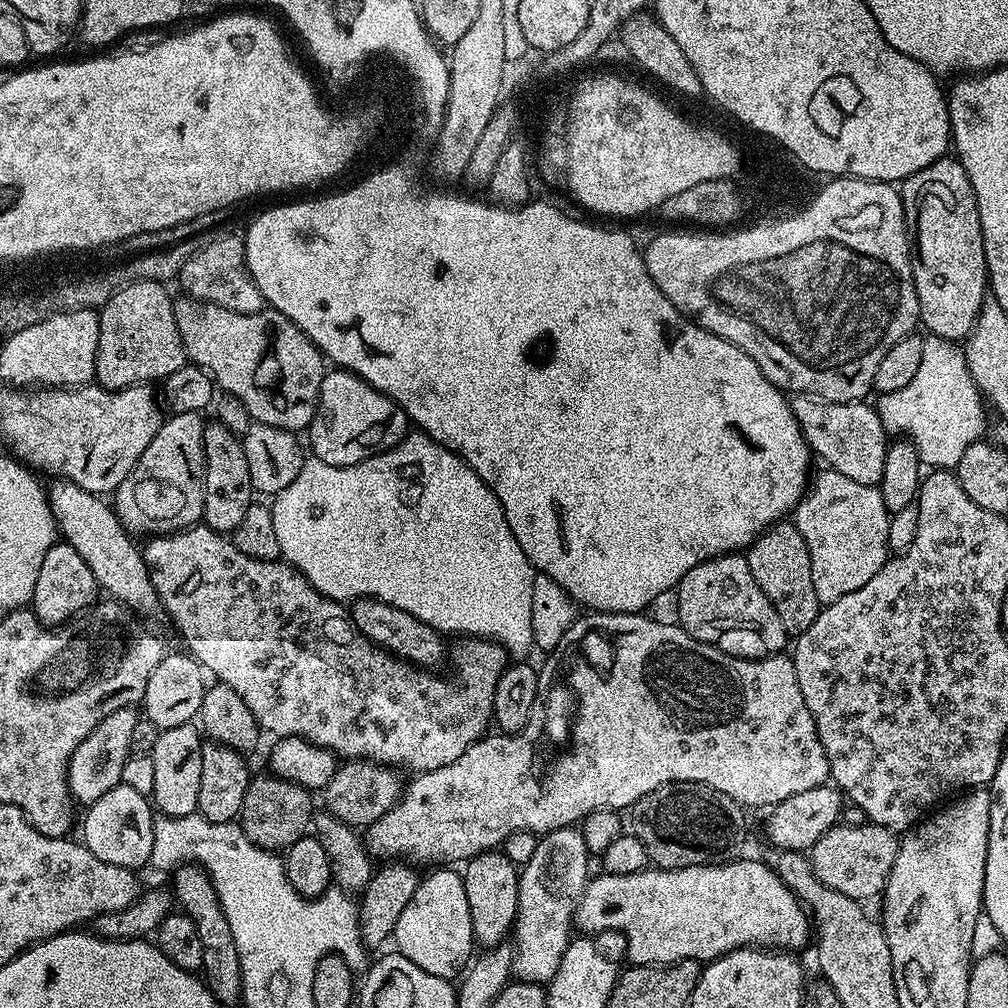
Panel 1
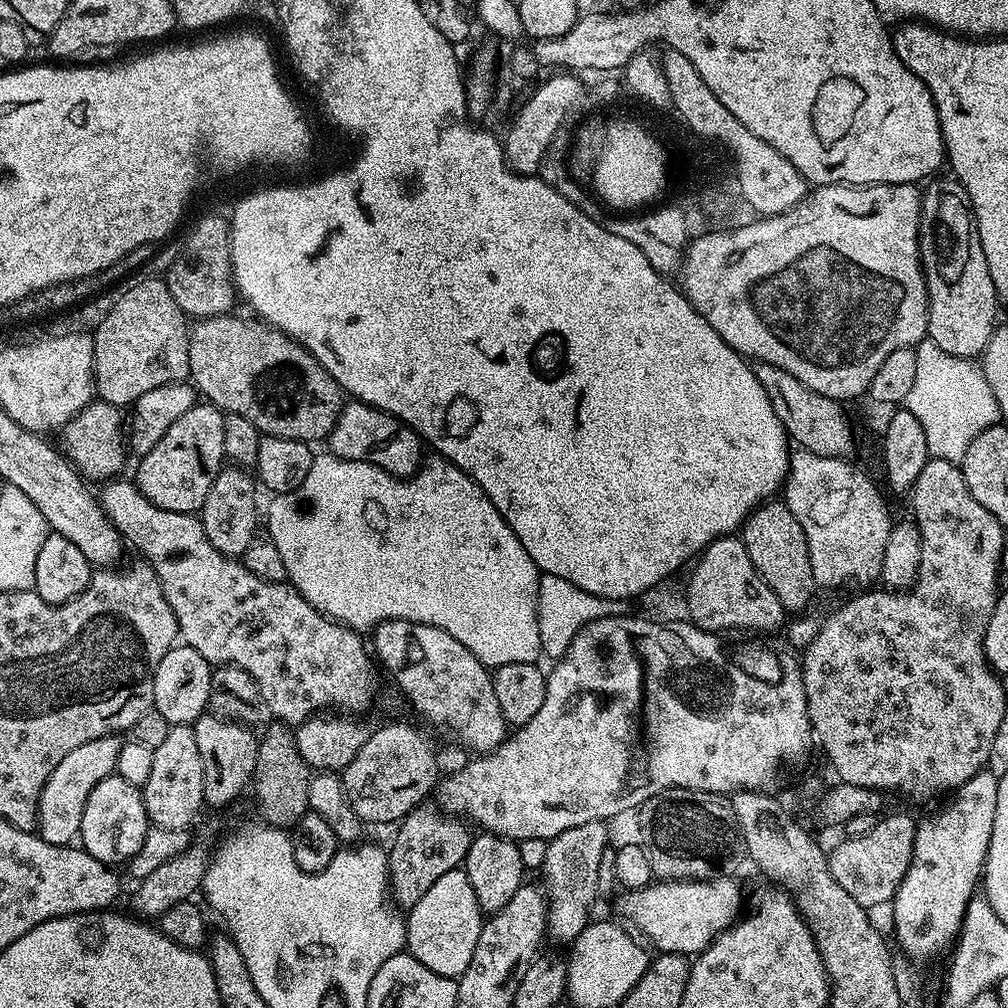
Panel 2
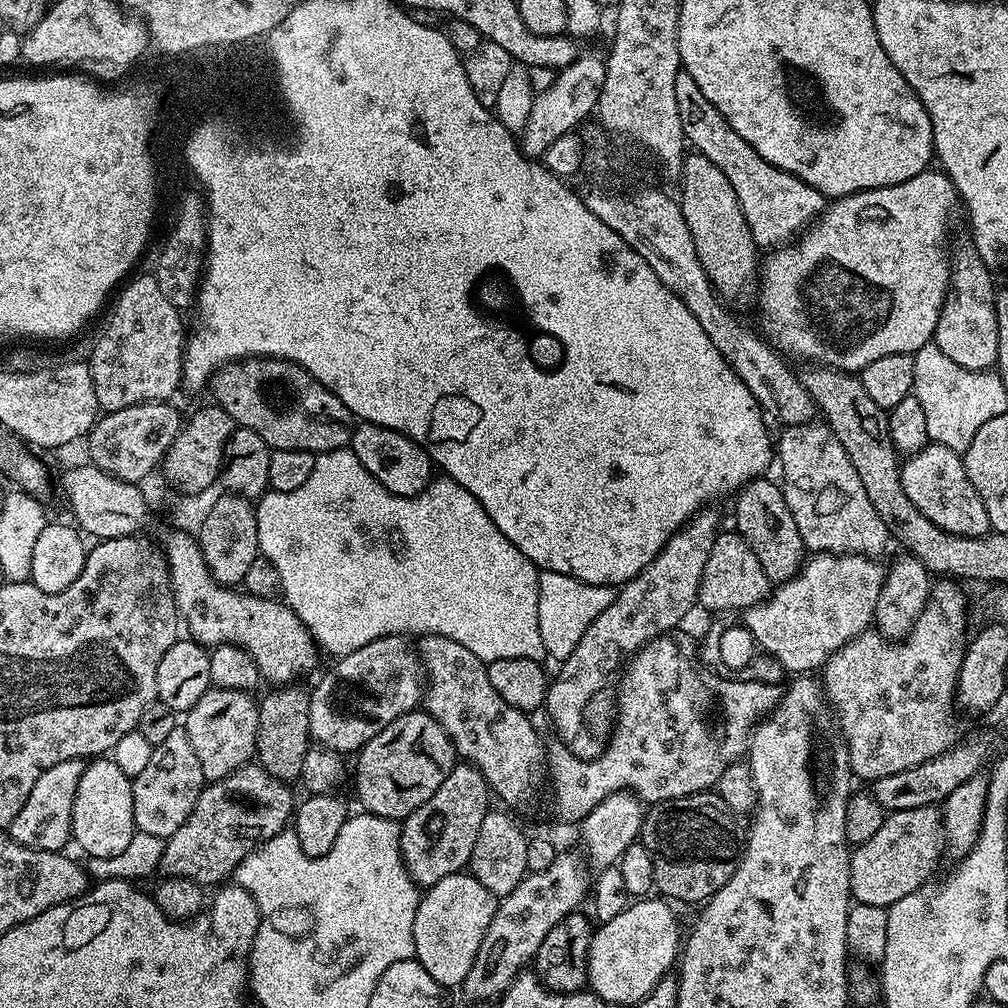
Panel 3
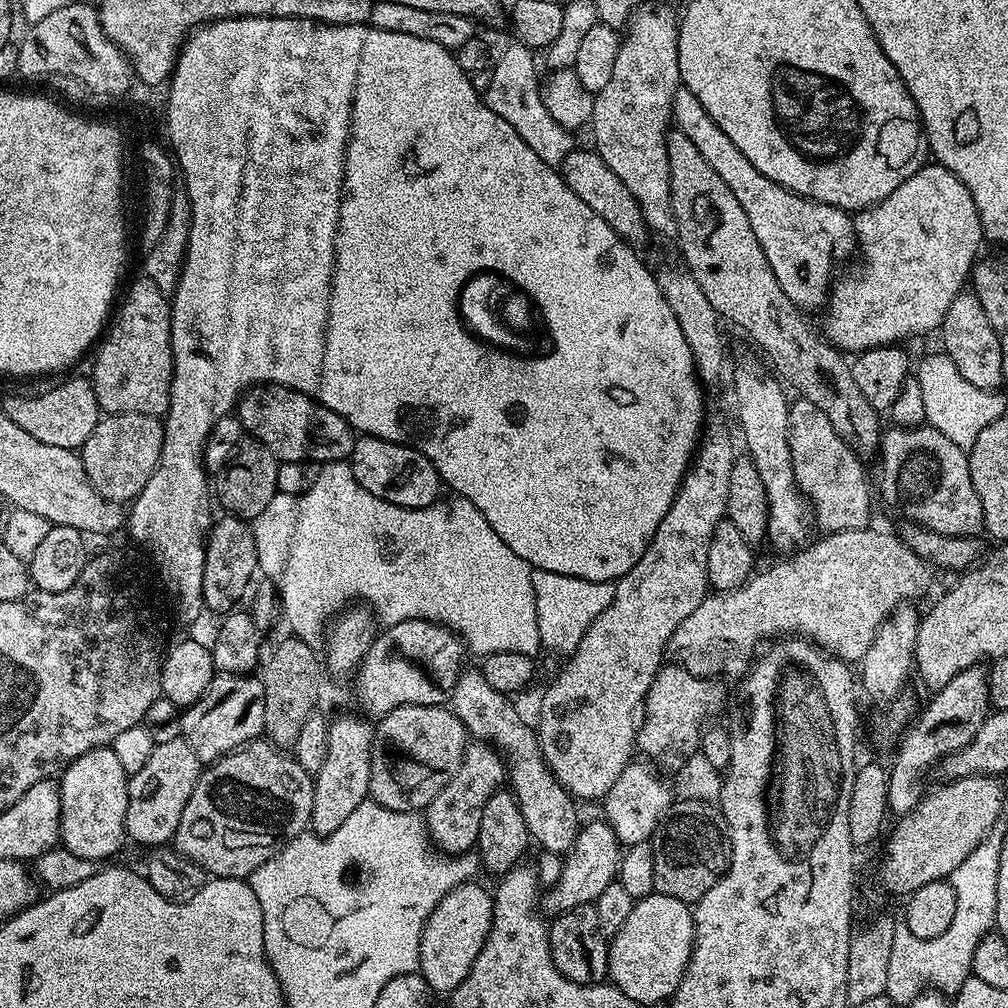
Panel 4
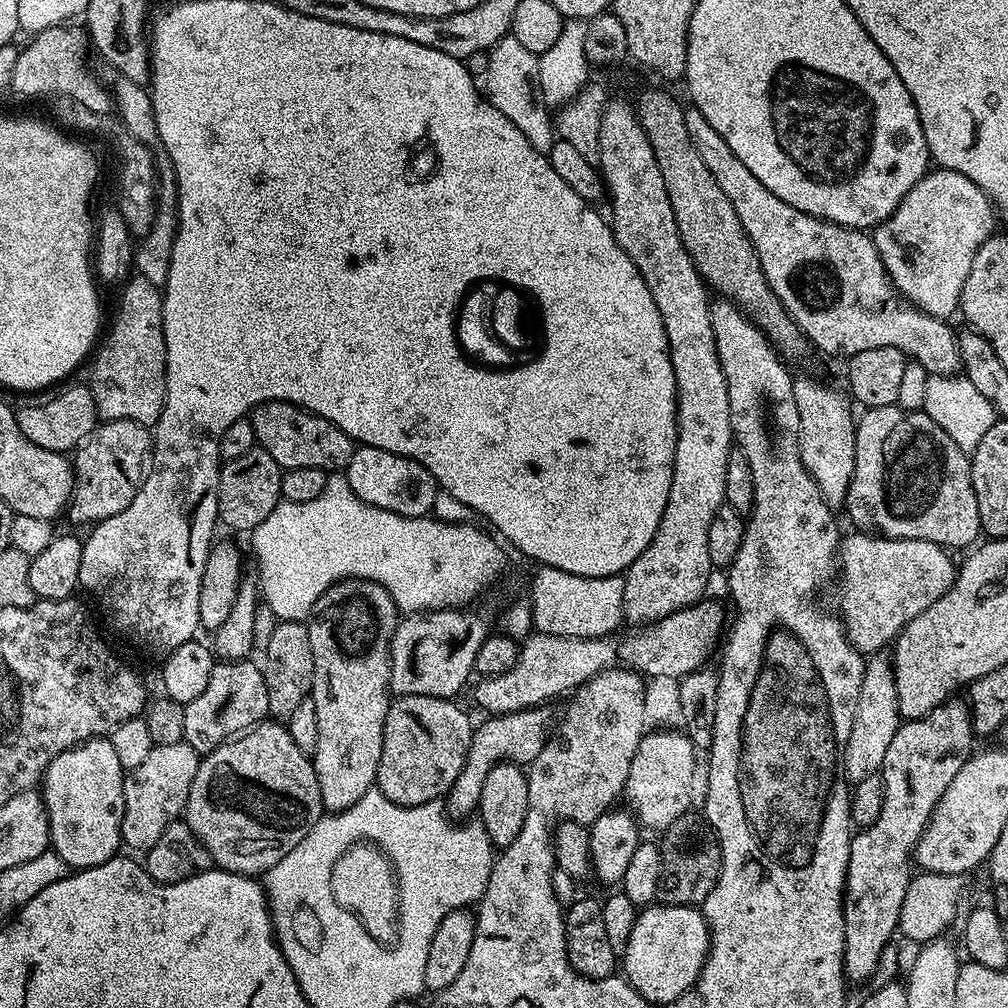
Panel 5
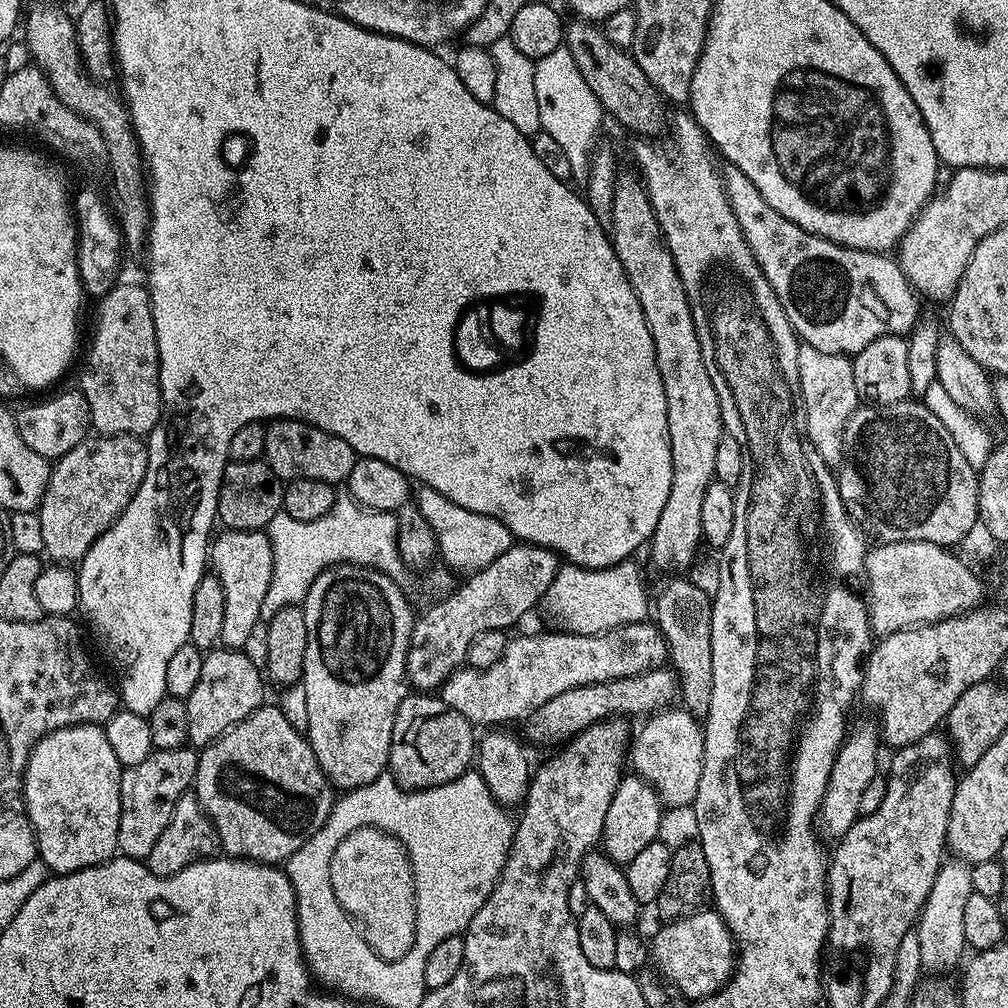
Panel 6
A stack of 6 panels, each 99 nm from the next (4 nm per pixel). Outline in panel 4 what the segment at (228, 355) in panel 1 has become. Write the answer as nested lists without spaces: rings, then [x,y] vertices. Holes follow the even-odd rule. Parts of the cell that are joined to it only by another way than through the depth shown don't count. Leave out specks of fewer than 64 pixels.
[[[258,384],[240,397],[235,409],[241,429],[272,451],[280,462],[347,461],[358,436],[354,429],[334,410],[311,400],[305,392],[281,384]]]

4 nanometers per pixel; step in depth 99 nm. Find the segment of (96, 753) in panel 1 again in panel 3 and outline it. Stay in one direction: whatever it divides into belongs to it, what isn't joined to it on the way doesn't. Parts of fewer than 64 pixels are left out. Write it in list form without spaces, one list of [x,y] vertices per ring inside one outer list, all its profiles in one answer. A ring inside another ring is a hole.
[[[67,760],[58,762],[58,766],[50,766],[38,782],[34,782],[34,790],[30,790],[30,798],[26,798],[26,806],[14,818],[14,822],[6,829],[9,836],[27,848],[46,850],[47,852],[64,852],[72,840],[72,815],[74,814],[74,794],[78,794],[78,782],[86,767],[84,760]]]

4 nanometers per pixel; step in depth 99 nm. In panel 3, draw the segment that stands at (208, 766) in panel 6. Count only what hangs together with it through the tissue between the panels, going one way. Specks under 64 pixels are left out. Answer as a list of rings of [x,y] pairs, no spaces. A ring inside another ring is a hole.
[[[256,762],[243,764],[226,778],[205,783],[190,818],[165,839],[159,871],[164,876],[190,878],[205,886],[223,885],[259,844],[289,827],[294,799],[288,788],[285,781],[274,778]]]

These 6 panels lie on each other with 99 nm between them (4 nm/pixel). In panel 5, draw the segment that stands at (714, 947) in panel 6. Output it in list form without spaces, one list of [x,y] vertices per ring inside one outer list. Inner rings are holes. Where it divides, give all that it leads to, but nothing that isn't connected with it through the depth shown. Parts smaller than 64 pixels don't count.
[[[653,903],[639,913],[622,953],[622,976],[628,985],[649,1005],[675,1005],[682,994],[686,994],[700,977],[704,960],[708,957],[708,921],[699,907],[686,904]]]

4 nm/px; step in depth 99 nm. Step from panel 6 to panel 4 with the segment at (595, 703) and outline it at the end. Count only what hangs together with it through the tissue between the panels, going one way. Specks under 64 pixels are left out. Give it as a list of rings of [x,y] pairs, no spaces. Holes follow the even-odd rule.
[[[483,742],[465,743],[462,762],[458,766],[454,778],[450,778],[450,782],[446,782],[446,786],[442,786],[442,790],[438,790],[438,794],[428,803],[426,809],[428,835],[433,845],[445,854],[471,853],[476,846],[478,826],[482,826],[482,810],[486,810],[486,802],[490,802],[492,793],[497,791],[503,785],[500,783],[505,783],[505,780],[506,765],[504,757],[491,744]]]

